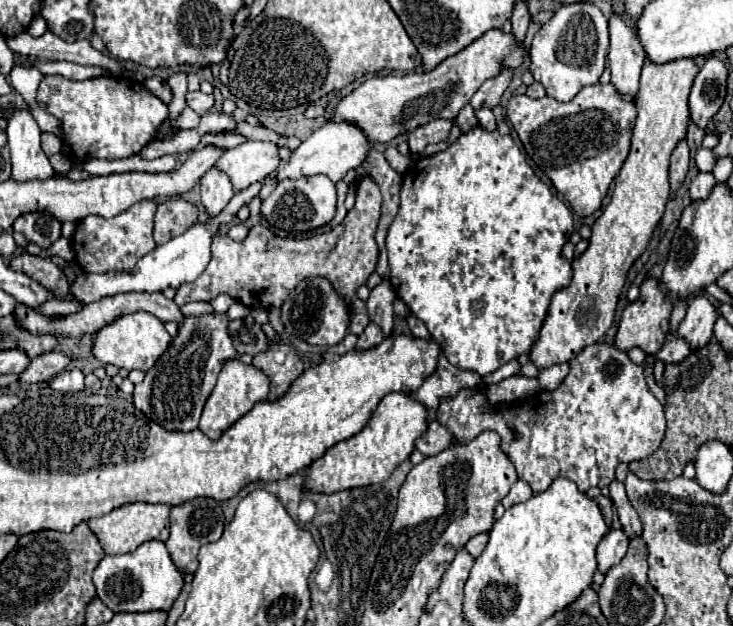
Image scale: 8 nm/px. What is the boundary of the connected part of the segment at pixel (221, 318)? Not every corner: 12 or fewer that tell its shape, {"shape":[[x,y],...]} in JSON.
{"shape":[[226,314],[184,316],[134,388],[168,430],[194,430],[222,364]]}

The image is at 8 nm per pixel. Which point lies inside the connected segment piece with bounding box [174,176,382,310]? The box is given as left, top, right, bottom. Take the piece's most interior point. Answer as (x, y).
(260, 271)

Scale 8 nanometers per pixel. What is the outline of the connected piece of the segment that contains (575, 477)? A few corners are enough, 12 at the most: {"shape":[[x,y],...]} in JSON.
{"shape":[[598,342],[552,392],[488,410],[462,390],[438,420],[482,430],[534,494],[608,486],[666,430],[644,364]]}

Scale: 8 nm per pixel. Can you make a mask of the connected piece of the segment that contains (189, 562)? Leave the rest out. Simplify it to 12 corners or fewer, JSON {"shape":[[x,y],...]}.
{"shape":[[212,498],[172,508],[170,558],[194,574],[200,546],[224,532]]}

